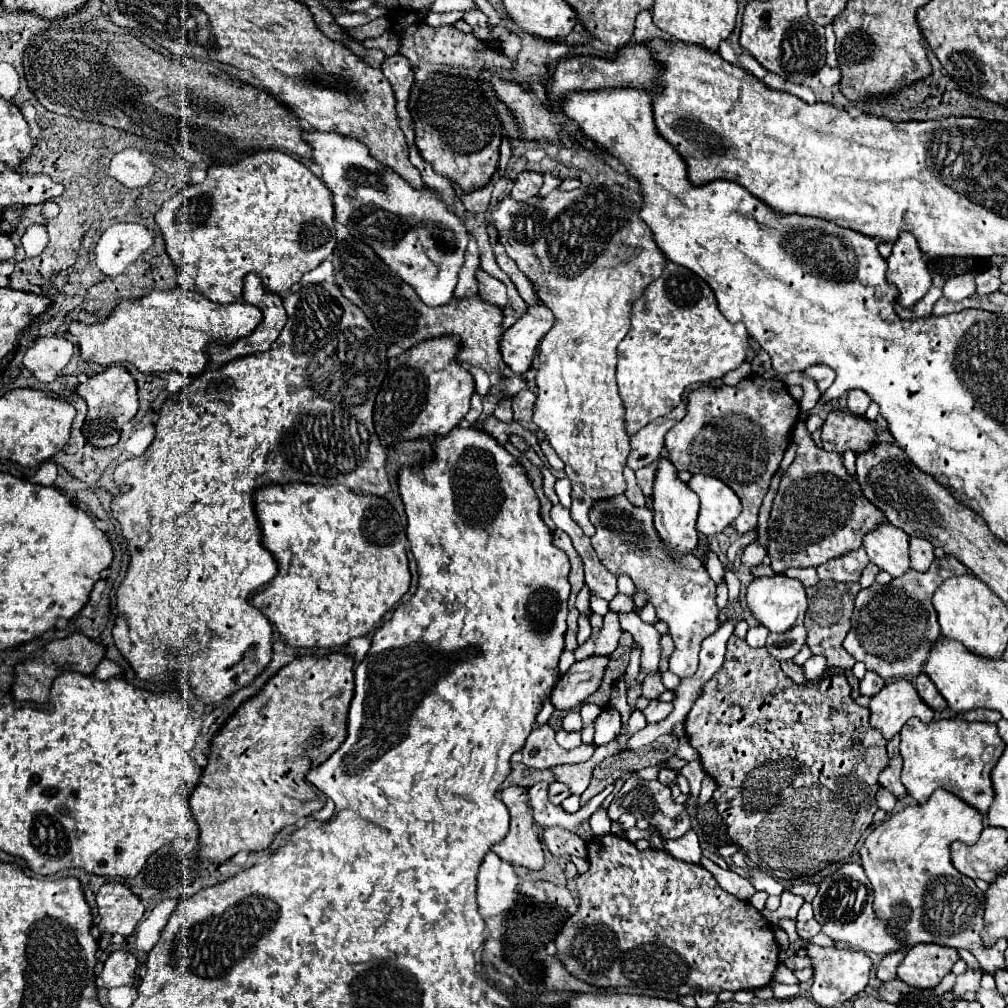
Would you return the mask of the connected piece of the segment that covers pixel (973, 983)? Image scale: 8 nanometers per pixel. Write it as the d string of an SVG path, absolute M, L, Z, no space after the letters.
M967 969L965 973L957 975L957 983L953 987L953 993L957 995L957 999L961 999L961 995L965 991L977 991L979 989L979 981L981 981L981 973L975 969Z

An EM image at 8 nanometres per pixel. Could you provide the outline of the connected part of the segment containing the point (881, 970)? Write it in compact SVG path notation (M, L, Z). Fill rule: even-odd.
M897 951L897 953L887 953L883 959L881 959L881 963L879 963L879 967L877 967L877 979L879 981L891 981L891 979L895 979L897 975L897 965L903 961L903 953L901 951Z

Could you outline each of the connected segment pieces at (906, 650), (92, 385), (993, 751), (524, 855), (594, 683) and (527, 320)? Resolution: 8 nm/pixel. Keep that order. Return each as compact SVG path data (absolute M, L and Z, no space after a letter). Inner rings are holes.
M945 555L943 559L935 559L933 565L929 567L929 571L925 571L925 573L909 571L909 573L893 579L889 585L873 583L871 587L861 589L859 595L855 597L851 631L843 641L843 647L847 649L847 653L855 661L865 663L867 671L875 671L883 679L921 673L921 665L929 655L929 647L941 635L939 623L937 623L937 613L931 605L931 597L945 579L959 575L959 573L969 573L969 571L965 571L965 565L961 565L953 555ZM877 629L887 629L887 631L883 635ZM889 631L891 633L903 631L905 635L899 633L899 637L893 637L893 635L889 635ZM885 641L891 641L889 647L883 645Z
M109 367L103 373L89 377L85 383L77 385L75 393L87 403L87 417L83 423L85 439L95 447L111 447L119 441L121 425L131 421L137 413L137 385L125 367Z
M961 717L933 719L931 723L909 719L901 729L901 781L917 803L925 803L937 787L945 787L985 815L993 801L989 773L1003 749L1005 743L993 723L969 723Z
M507 787L501 791L501 801L507 805L511 821L505 839L491 847L495 855L511 865L519 865L531 871L543 867L543 847L539 841L539 829L533 821L533 811L527 803L525 787Z
M595 655L573 663L551 695L555 709L573 709L593 695L601 685L607 663L609 655Z
M535 305L527 307L525 315L517 319L517 323L511 325L507 331L503 331L499 351L513 373L521 375L531 367L537 345L543 335L553 327L553 323L553 313L549 313L549 309L545 309L543 305Z

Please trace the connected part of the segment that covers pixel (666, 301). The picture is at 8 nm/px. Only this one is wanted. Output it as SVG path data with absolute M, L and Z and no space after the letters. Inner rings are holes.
M667 263L661 277L653 281L641 299L633 305L631 329L627 337L619 343L617 355L617 383L619 395L625 407L625 431L627 435L635 435L639 429L649 425L653 419L667 415L673 407L681 403L681 395L687 387L695 383L709 383L715 379L723 379L725 373L737 369L745 361L745 353L749 349L749 333L745 327L727 321L717 309L715 295L711 287L697 277L693 271Z

